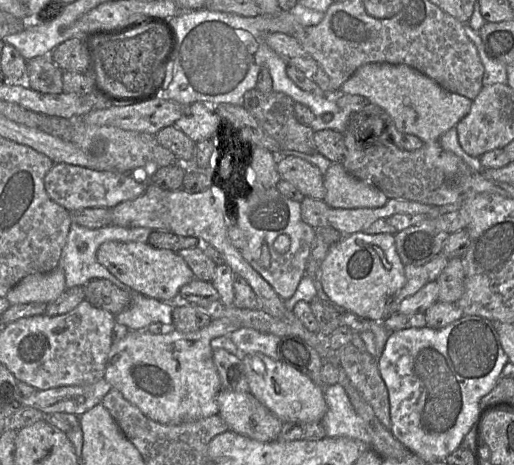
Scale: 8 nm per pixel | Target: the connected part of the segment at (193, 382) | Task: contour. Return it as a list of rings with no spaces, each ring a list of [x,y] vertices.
[[[216,318],[202,329],[189,333],[177,330],[166,334],[152,334],[146,330],[129,331],[120,341],[112,344],[104,378],[146,416],[161,424],[180,424],[217,415],[217,396],[222,387],[210,343],[212,339],[230,335],[241,327],[239,321]]]

